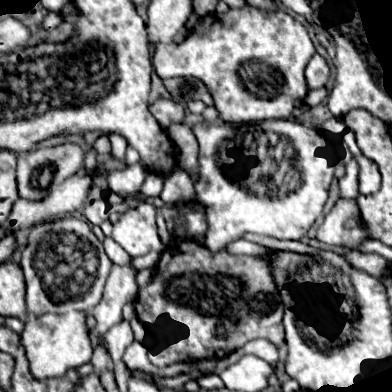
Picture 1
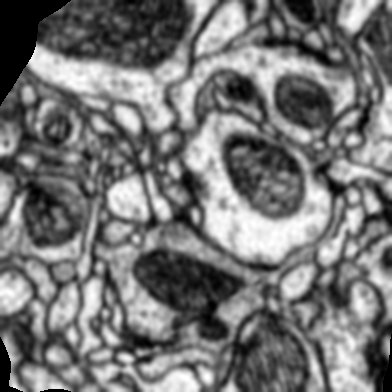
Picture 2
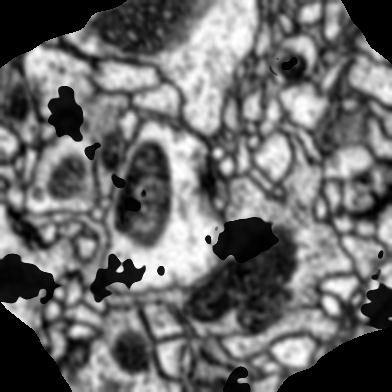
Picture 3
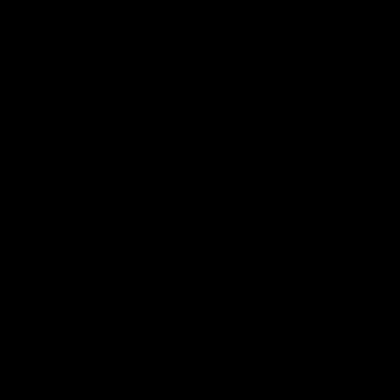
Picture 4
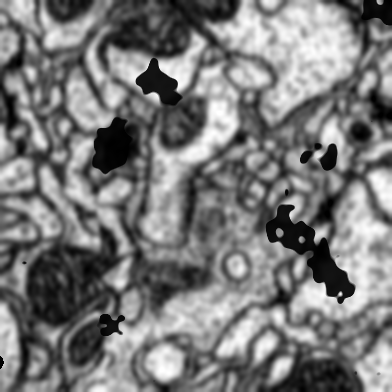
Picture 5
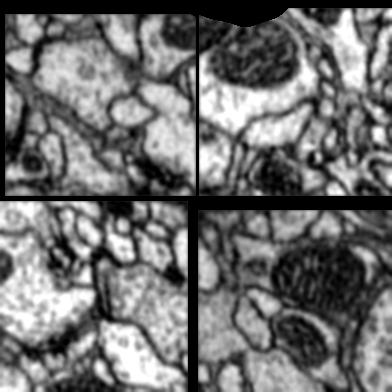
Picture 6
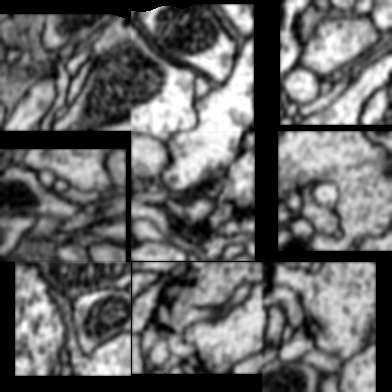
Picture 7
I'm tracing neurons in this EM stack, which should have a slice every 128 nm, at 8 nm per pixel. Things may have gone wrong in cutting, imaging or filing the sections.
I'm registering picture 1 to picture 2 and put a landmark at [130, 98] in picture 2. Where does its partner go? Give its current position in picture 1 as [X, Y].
[93, 136]

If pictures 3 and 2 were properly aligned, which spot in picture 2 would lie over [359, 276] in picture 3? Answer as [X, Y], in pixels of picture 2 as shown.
[113, 346]

